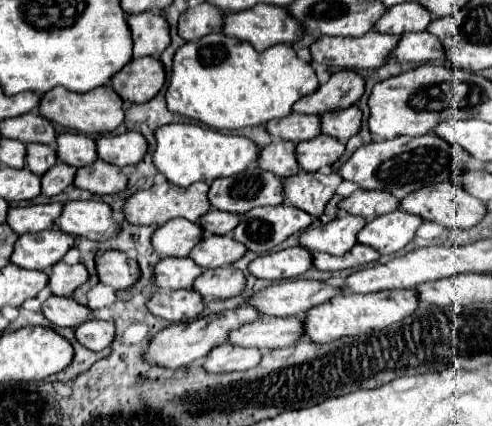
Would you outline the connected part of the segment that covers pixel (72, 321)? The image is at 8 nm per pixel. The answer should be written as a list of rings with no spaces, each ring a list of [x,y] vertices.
[[[48,297],[42,303],[42,315],[56,327],[76,327],[88,319],[92,311],[72,301],[72,297]]]

